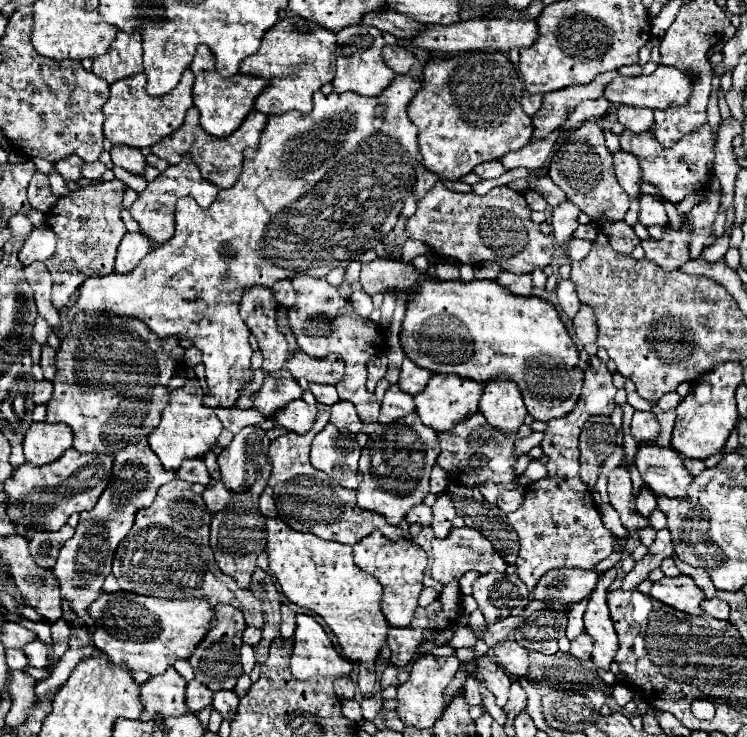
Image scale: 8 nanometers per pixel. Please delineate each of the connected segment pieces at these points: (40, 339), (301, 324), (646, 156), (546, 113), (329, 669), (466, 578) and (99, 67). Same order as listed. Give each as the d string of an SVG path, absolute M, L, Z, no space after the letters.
M37 316L34 323L33 339L43 346L47 343L47 337L50 330L51 327L49 324L41 316Z
M296 276L292 286L298 294L296 304L290 308L288 318L292 332L298 340L298 346L314 358L326 358L328 354L342 356L346 364L346 378L336 384L340 400L352 402L362 422L376 422L380 414L381 404L374 394L366 389L366 362L380 352L386 338L382 328L368 318L360 318L348 300L344 300L334 286L330 286L324 278L312 276Z
M708 124L698 126L696 130L692 130L690 134L682 136L682 140L678 140L674 146L664 148L652 130L634 134L630 130L624 130L620 134L620 148L626 148L628 152L632 152L638 162L640 162L640 170L642 170L642 184L652 184L658 188L658 192L672 204L678 204L680 200L684 200L688 194L700 194L706 190L706 186L710 184L710 166L714 162L714 146L716 146L716 138L718 138L718 130L714 132Z
M618 70L612 72L602 72L598 74L590 84L578 84L578 86L568 86L550 94L544 94L544 102L542 108L534 114L534 136L536 138L544 138L548 132L552 132L554 128L558 128L562 122L566 122L566 118L574 112L574 108L584 102L584 100L594 100L602 96L602 90L606 88L606 84L618 74Z
M296 614L294 650L292 650L292 674L298 680L312 676L332 676L352 672L352 662L338 654L326 630L308 614Z
M466 572L462 578L460 578L460 588L462 588L462 594L464 596L470 596L472 594L472 584L476 582L476 578L480 578L480 572Z
M120 32L104 56L94 58L92 72L106 80L108 84L128 78L134 74L142 74L142 40L138 32L124 34Z

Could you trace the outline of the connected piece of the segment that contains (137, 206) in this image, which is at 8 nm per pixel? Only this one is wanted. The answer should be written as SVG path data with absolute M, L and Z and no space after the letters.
M184 154L180 164L168 166L156 180L148 182L144 194L140 194L136 198L136 202L132 204L130 214L138 222L140 234L144 234L146 238L150 238L154 244L164 244L166 240L170 240L174 236L174 206L176 206L178 198L192 196L192 198L196 198L196 202L202 208L208 208L214 202L216 194L218 194L218 188L214 184L210 184L208 180L204 180L200 176L196 164L190 160L190 156Z

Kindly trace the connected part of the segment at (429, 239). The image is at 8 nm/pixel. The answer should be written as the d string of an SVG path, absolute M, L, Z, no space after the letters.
M438 180L418 202L412 218L408 218L406 234L412 240L424 242L438 256L448 260L456 260L460 264L480 264L490 260L502 270L526 274L536 268L546 268L556 252L554 238L542 234L538 224L530 220L530 214L532 210L528 208L524 196L508 186L494 188L488 194L478 196L474 192L452 192L442 184L442 180Z

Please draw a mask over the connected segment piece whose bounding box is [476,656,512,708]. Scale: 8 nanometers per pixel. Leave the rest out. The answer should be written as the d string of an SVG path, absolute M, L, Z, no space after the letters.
M480 656L480 658L476 658L476 664L478 664L476 678L482 680L482 682L492 690L492 694L496 696L496 704L498 704L500 708L504 708L506 702L508 702L508 698L510 698L508 692L510 692L510 686L512 686L508 674L506 674L504 668L500 668L500 666L496 664L496 660L490 658L490 656Z

